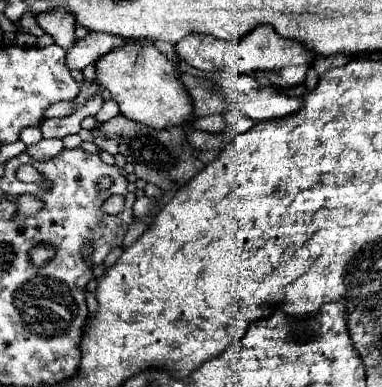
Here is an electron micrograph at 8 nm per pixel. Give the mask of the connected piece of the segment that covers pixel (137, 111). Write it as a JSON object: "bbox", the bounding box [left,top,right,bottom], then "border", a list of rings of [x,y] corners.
{"bbox":[96,41,192,129],"border":[[[128,41],[102,55],[96,63],[96,83],[110,91],[112,99],[120,105],[126,117],[154,129],[184,125],[192,119],[190,97],[176,75],[174,63],[160,53],[152,43]]]}

